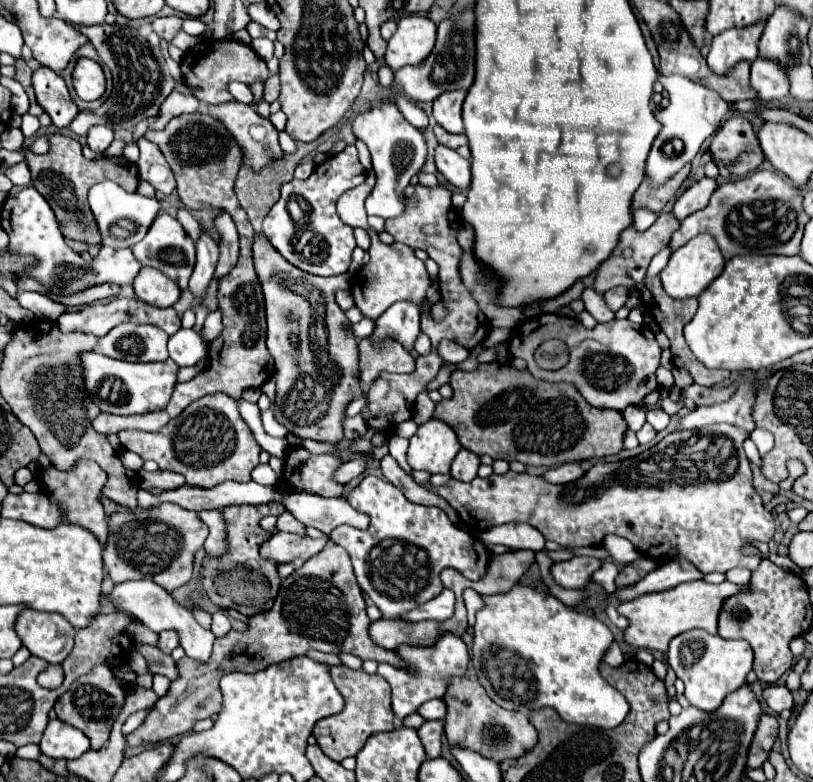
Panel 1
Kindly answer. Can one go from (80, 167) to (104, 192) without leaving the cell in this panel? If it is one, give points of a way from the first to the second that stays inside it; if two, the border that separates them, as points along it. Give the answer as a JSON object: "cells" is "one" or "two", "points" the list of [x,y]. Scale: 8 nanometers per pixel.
{"cells":"two","points":[[102,244],[97,222],[89,205],[88,196],[90,188],[103,181],[114,181],[126,190]]}

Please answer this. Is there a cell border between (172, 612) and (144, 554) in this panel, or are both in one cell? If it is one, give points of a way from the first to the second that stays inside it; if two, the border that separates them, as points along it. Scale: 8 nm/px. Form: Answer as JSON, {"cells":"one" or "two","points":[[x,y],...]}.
{"cells":"two","points":[[115,583],[148,579],[152,580],[152,582],[155,582],[156,584],[159,584],[162,588],[165,588],[168,592],[172,593]]}

